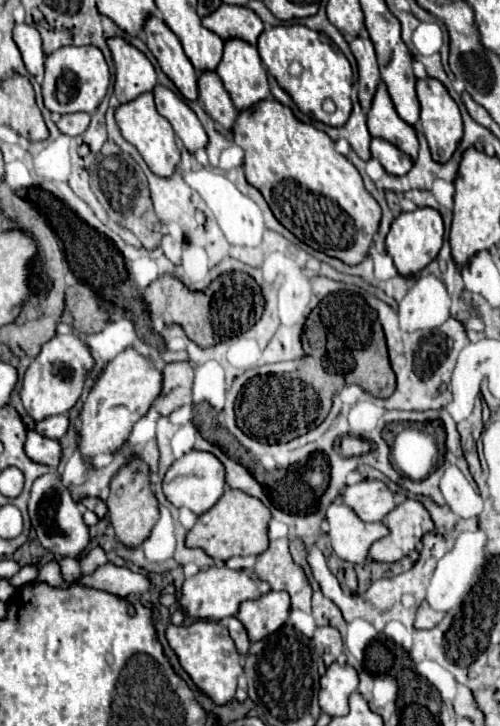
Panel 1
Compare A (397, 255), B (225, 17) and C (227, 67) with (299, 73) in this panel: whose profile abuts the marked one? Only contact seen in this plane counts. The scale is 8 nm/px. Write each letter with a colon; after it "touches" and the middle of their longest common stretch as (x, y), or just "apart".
A: apart
B: touches (259, 36)
C: touches (261, 60)

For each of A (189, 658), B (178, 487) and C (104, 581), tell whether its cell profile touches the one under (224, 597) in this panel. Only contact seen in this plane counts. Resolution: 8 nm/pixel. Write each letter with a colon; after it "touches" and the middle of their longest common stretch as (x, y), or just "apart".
A: touches (205, 619)
B: apart
C: apart

